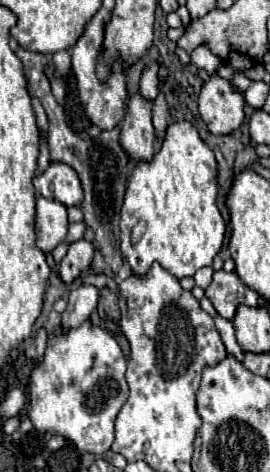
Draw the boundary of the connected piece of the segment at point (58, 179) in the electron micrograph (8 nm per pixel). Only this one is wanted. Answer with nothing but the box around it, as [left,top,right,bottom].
[33,161,83,207]

